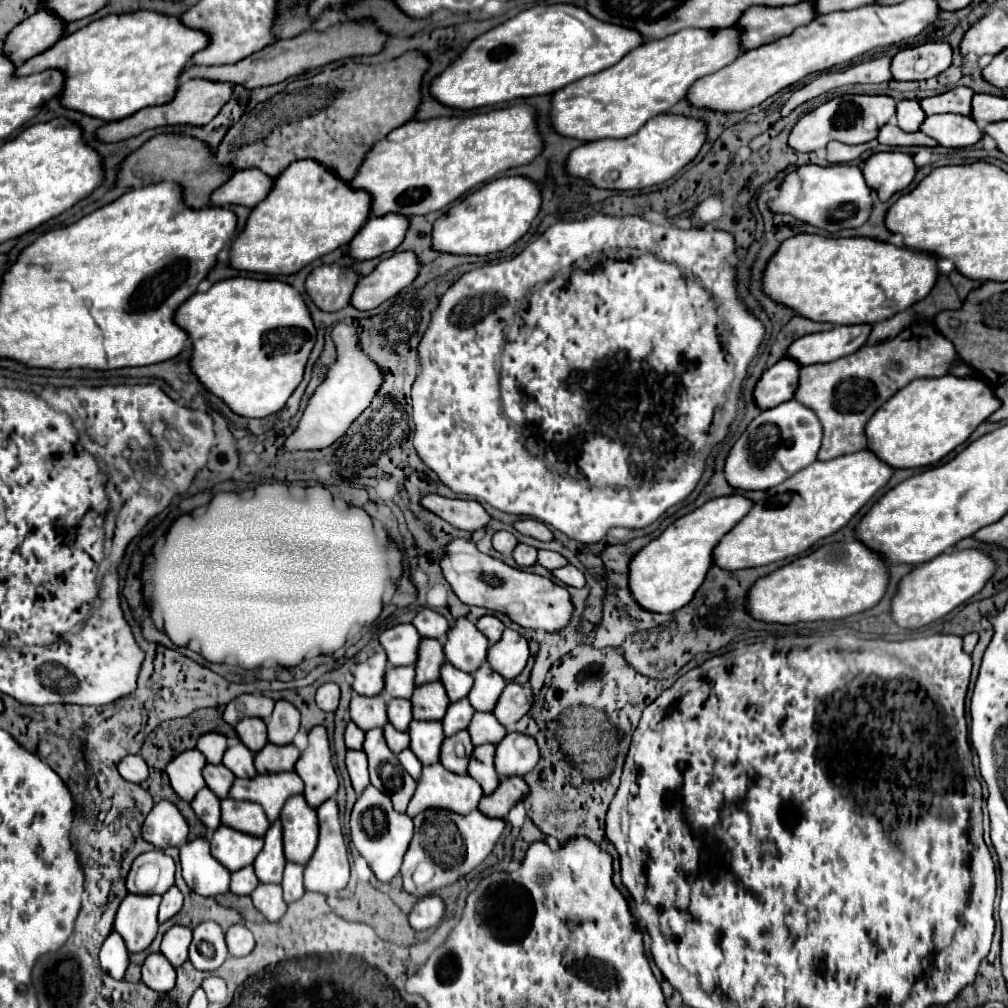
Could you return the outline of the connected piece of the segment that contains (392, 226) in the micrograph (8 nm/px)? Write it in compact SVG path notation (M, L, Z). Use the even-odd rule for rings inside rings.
M389 213L383 217L369 217L365 227L351 241L351 259L365 261L397 249L409 231L409 225L409 215Z

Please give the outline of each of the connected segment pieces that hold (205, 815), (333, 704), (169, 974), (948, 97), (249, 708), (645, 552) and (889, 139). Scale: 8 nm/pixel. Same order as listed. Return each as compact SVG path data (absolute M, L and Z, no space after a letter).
M207 787L201 789L193 803L191 803L193 811L197 813L197 817L207 825L209 831L215 831L221 825L221 809L219 809L219 799L217 795L213 795L213 791L209 791Z
M325 683L317 689L317 707L323 711L337 711L339 705L339 685L337 683Z
M151 953L143 963L143 983L153 991L167 993L175 987L175 967L163 953Z
M955 87L943 95L921 99L921 109L925 115L935 113L959 113L959 115L971 115L971 97L973 91L969 87Z
M239 695L237 699L233 699L225 711L223 711L223 719L229 725L237 725L241 719L245 717L261 717L261 719L269 719L271 711L273 711L275 701L263 695Z
M733 493L733 495L723 495L723 497L715 497L711 501L707 501L705 505L701 505L699 509L695 509L693 513L677 519L675 523L671 523L657 539L653 539L649 545L645 545L631 563L631 575L629 575L629 587L633 587L633 597L637 599L637 603L641 603L647 611L661 611L661 613L673 613L681 607L685 607L689 603L689 599L693 599L695 591L701 587L701 583L705 581L707 571L713 567L713 551L717 547L717 543L753 509L753 501L747 499L745 495Z
M889 121L885 127L881 127L877 141L883 145L891 145L891 147L897 147L897 145L937 145L937 141L933 141L931 137L927 137L921 131L915 131L915 133L901 131L893 121Z

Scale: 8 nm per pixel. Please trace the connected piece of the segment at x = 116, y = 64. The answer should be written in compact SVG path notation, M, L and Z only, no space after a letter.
M135 11L121 15L105 15L91 21L83 29L63 37L57 45L27 59L17 67L17 75L31 75L49 67L67 73L61 103L67 109L83 111L103 121L115 121L137 113L149 105L165 105L173 101L183 71L191 65L195 53L209 45L205 31L193 29L177 15L159 11Z

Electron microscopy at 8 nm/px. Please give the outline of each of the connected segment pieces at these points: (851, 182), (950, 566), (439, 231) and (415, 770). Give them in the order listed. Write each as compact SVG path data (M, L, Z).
M841 163L841 165L803 165L789 173L781 183L779 197L771 201L771 211L789 213L799 221L821 227L829 233L837 233L841 229L861 227L871 215L871 187L867 185L861 169L857 165Z
M983 549L945 551L931 561L917 565L907 577L901 579L899 591L891 603L891 617L899 627L907 629L919 629L927 623L933 623L977 595L991 581L995 571L997 561Z
M515 175L501 177L479 191L471 193L461 203L453 205L447 213L443 213L433 225L433 249L457 255L487 255L495 251L503 251L521 239L533 219L541 211L541 189L533 179Z
M405 749L397 755L401 759L401 765L405 767L405 771L409 771L409 775L413 775L413 779L421 779L421 761L417 759L417 755L411 751L411 749Z

